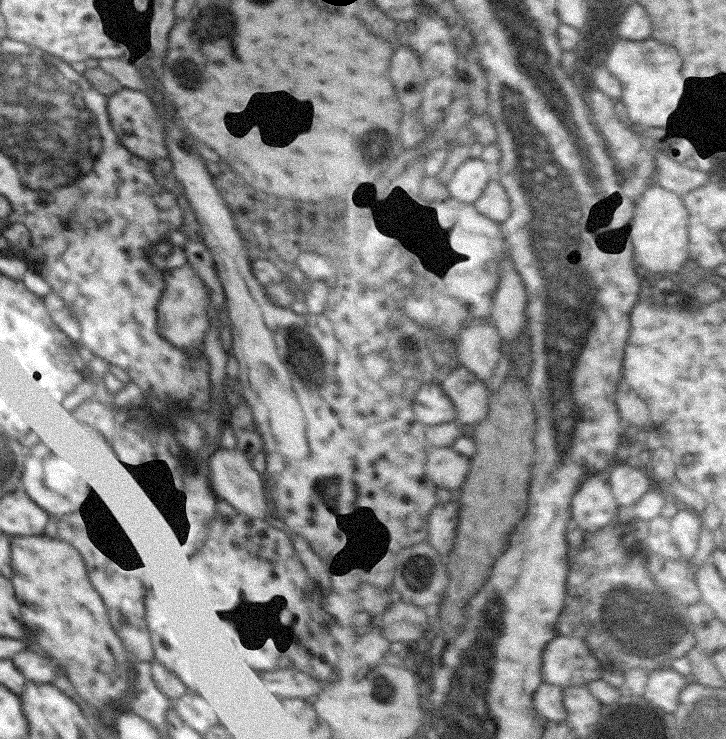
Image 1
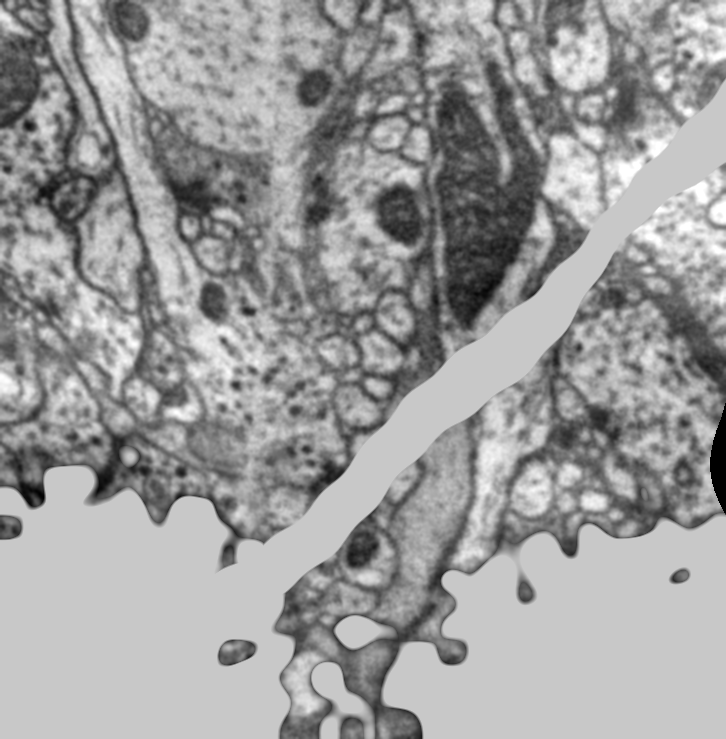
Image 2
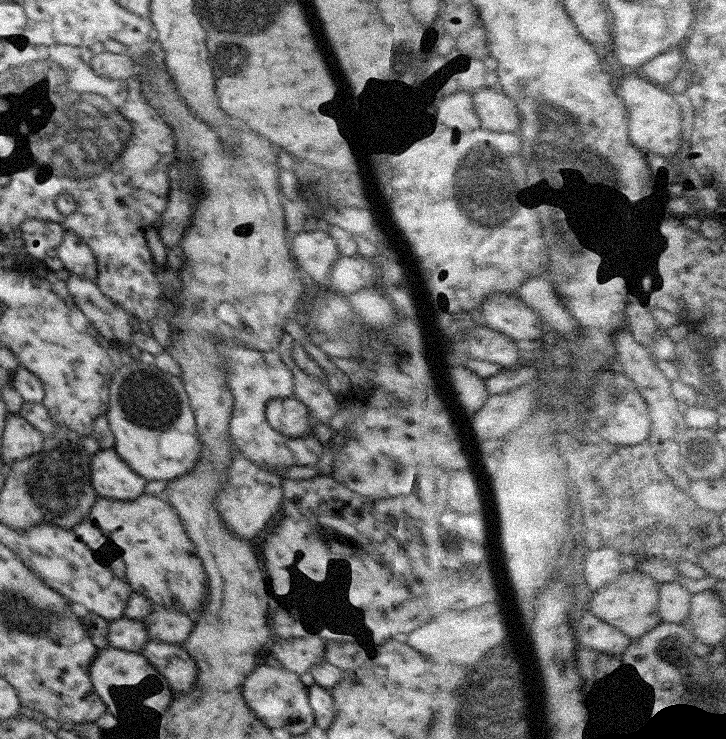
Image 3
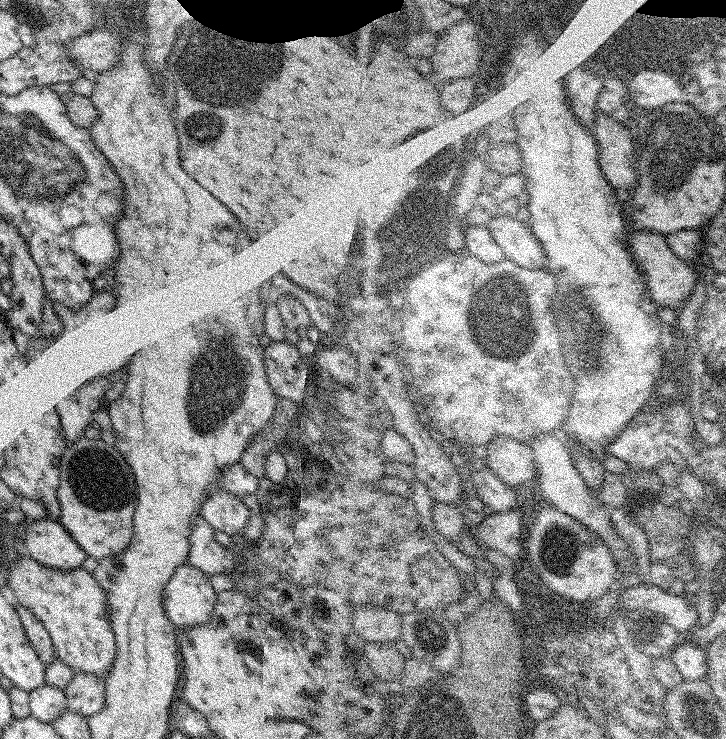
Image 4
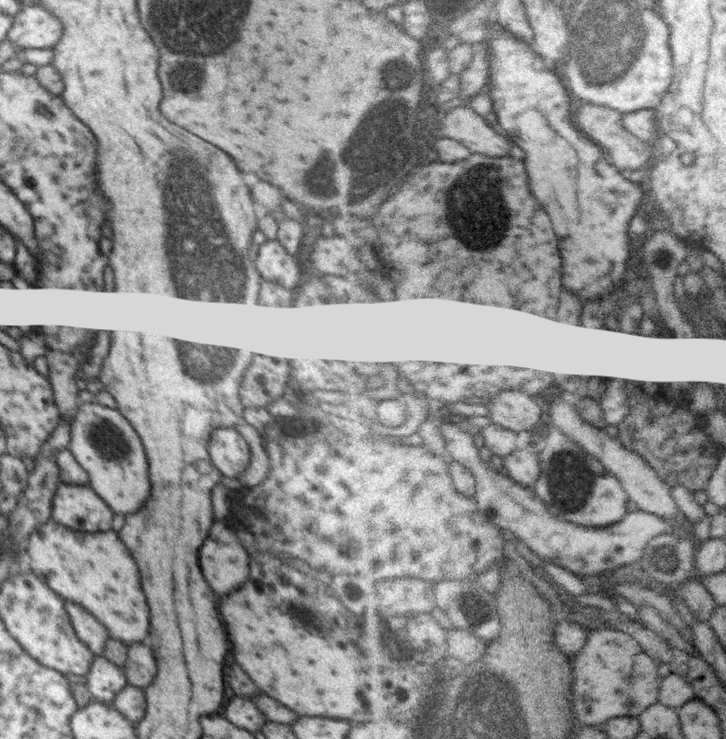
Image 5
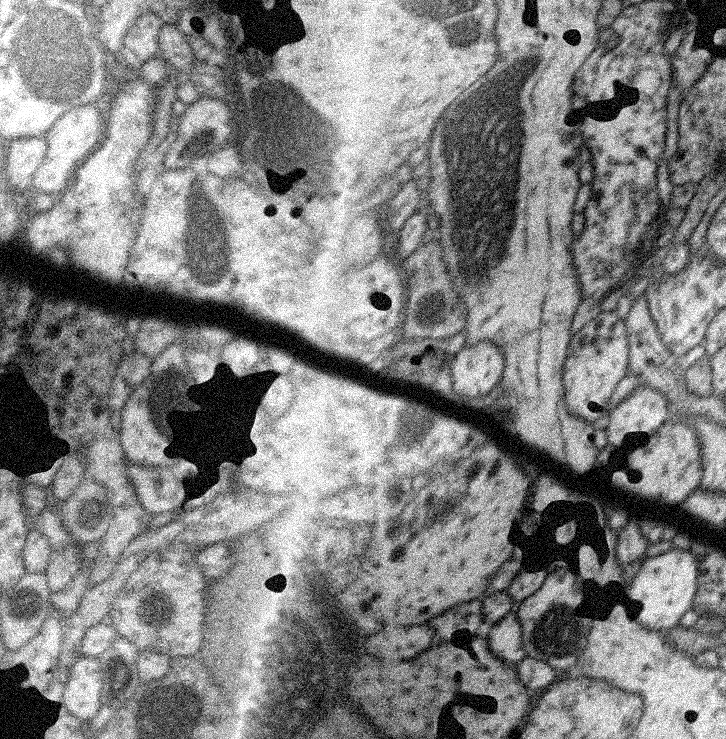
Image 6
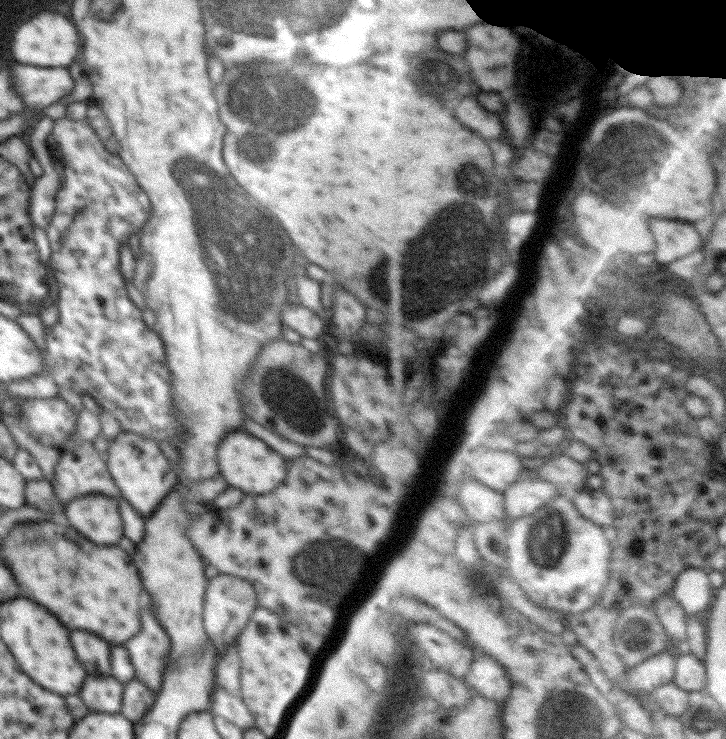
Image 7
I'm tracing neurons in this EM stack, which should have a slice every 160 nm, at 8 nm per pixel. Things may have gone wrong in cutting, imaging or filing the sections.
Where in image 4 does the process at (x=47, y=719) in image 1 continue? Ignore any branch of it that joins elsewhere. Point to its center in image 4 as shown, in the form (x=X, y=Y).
(x=74, y=729)

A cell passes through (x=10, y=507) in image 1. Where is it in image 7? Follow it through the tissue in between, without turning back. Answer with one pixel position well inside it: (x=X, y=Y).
(x=96, y=517)

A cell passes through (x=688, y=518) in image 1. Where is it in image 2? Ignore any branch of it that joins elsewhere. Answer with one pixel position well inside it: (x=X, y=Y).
(x=630, y=531)

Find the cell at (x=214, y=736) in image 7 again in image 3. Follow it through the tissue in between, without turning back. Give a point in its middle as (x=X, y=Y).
(x=282, y=700)

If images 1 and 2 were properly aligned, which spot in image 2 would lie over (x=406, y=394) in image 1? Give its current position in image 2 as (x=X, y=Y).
(x=322, y=339)

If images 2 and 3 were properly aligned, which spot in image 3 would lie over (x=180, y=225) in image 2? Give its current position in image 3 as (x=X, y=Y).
(x=302, y=248)

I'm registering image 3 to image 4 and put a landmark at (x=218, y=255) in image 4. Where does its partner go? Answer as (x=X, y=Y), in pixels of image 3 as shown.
(x=263, y=180)

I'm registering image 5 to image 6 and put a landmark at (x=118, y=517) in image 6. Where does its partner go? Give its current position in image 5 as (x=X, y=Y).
(x=637, y=579)

